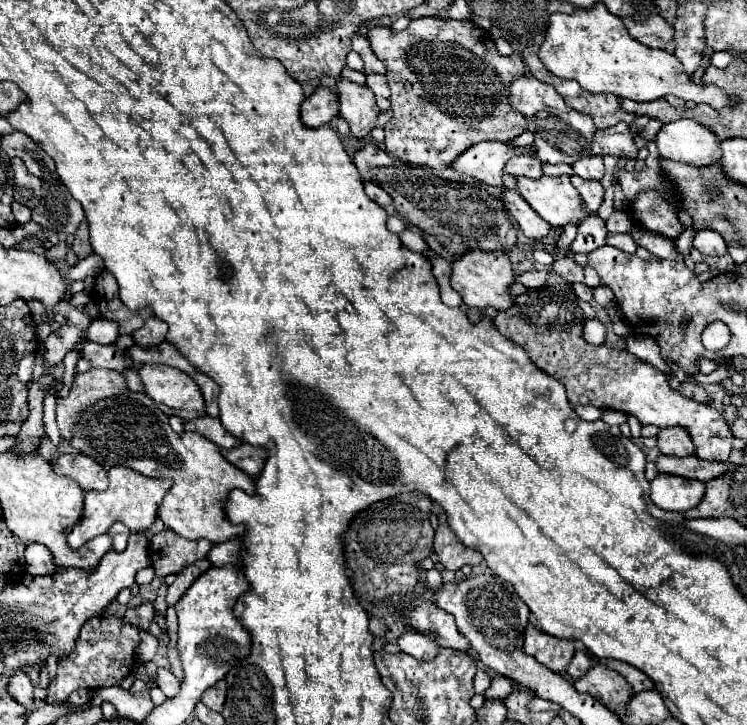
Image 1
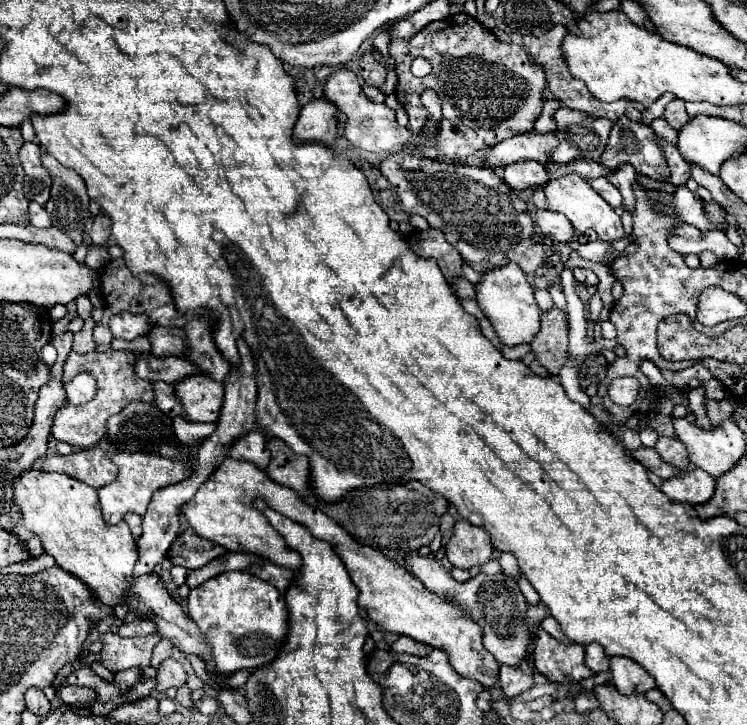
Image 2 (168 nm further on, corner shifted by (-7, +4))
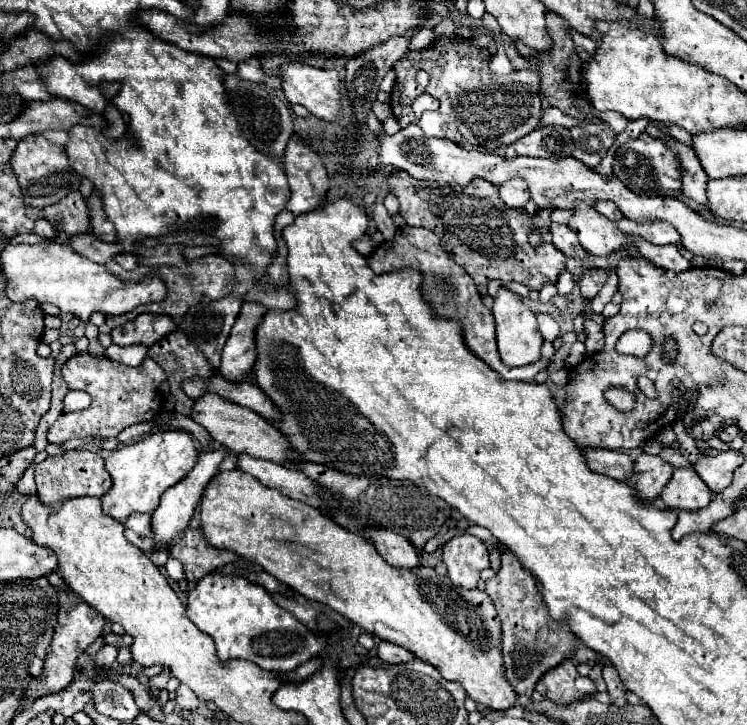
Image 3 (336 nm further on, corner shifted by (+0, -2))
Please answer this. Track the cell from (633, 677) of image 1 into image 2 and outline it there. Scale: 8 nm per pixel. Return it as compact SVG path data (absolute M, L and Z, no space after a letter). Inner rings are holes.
M610 658L610 672L612 682L622 694L634 694L634 692L648 692L656 688L656 680L644 672L640 664L628 658Z

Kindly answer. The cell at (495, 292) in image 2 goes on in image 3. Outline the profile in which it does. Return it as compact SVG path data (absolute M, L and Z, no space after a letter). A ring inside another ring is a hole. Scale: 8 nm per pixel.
M501 286L499 294L493 302L493 316L497 322L497 344L499 344L499 356L501 356L503 364L507 364L511 368L535 364L541 358L543 338L537 328L535 314L525 306L525 302L515 292Z

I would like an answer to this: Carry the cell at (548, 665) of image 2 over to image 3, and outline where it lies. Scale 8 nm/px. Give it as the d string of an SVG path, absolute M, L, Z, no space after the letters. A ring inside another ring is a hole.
M567 660L559 664L557 668L549 670L537 682L537 692L559 706L569 706L569 702L577 702L577 700L595 696L597 688L587 676L581 676L577 672L571 660Z

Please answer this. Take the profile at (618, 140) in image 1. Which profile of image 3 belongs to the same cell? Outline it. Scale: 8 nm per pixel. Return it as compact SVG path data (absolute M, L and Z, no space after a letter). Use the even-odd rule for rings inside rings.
M647 132L617 148L613 172L635 194L661 194L665 198L677 198L681 192L679 154L673 148L669 148L661 138L653 138Z

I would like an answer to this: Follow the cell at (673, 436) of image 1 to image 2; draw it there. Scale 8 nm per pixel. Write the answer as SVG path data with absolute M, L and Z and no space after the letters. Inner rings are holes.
M660 436L656 446L658 454L662 456L662 460L666 460L668 464L676 466L676 468L682 468L686 470L690 466L690 460L688 460L688 450L684 448L684 444L678 440L678 438L668 438L668 436Z

